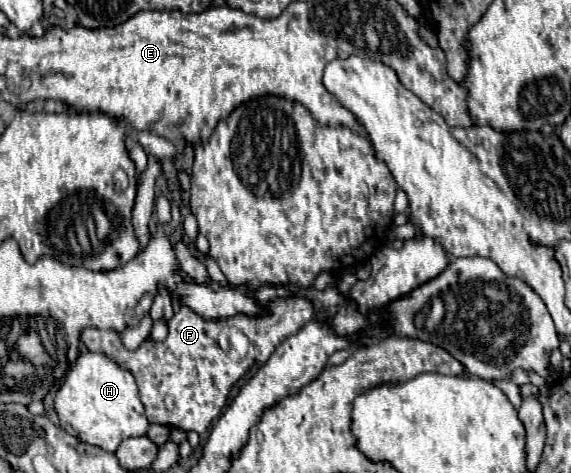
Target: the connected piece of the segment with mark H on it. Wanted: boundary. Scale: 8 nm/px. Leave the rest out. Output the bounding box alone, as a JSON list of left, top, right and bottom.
[55,353,149,451]

